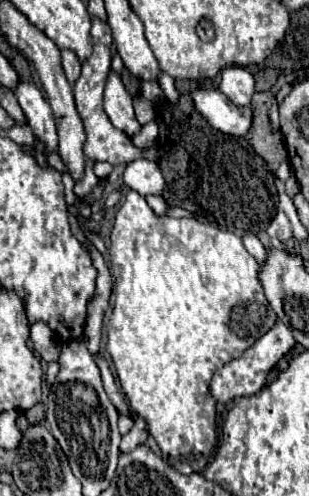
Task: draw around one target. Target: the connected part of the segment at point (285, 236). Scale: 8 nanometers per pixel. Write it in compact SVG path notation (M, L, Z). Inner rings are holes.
M279 211L275 215L275 219L271 221L271 225L267 227L267 233L271 239L277 239L277 241L289 241L293 237L291 233L291 223L287 219L287 215L283 211Z

